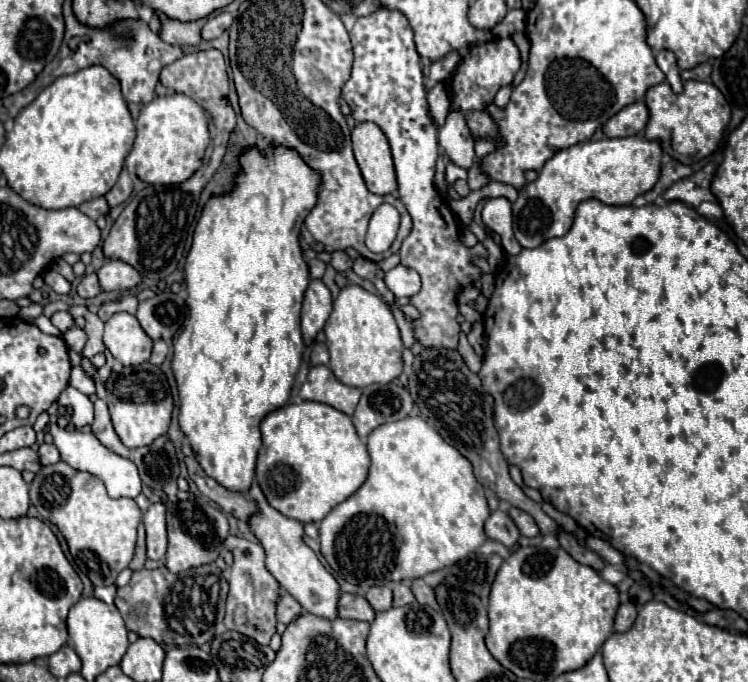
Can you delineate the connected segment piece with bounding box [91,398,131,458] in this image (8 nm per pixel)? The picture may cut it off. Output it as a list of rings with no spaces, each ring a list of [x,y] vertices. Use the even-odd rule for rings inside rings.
[[[95,400],[95,422],[93,422],[93,434],[97,436],[97,440],[109,448],[111,452],[123,456],[123,458],[129,458],[131,450],[123,446],[123,442],[119,440],[119,436],[115,434],[113,430],[113,424],[111,424],[111,418],[109,418],[109,410],[107,410],[107,404],[103,400]]]

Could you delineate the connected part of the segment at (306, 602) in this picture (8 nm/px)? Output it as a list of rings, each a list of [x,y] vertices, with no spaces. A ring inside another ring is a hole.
[[[253,482],[247,490],[247,494],[261,504],[261,516],[253,520],[253,524],[247,524],[249,530],[255,534],[255,538],[265,548],[265,566],[273,574],[273,578],[285,588],[307,612],[323,616],[323,618],[335,618],[337,616],[337,598],[339,598],[339,584],[337,580],[325,570],[325,566],[317,560],[315,552],[303,542],[303,524],[297,520],[291,520],[271,508],[259,490],[257,482]]]

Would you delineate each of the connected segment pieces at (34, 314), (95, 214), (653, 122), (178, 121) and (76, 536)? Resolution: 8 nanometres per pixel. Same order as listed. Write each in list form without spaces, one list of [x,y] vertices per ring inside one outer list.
[[[32,303],[28,307],[21,308],[18,315],[21,316],[26,321],[33,322],[34,318],[37,318],[42,313],[43,307],[39,304]]]
[[[95,198],[95,200],[89,200],[89,202],[81,204],[79,210],[81,210],[83,214],[87,214],[89,218],[97,220],[99,216],[103,216],[103,214],[109,210],[109,204],[107,204],[105,198]]]
[[[687,80],[681,94],[673,94],[667,82],[657,84],[645,94],[645,104],[649,108],[645,138],[657,140],[663,152],[681,164],[693,164],[713,154],[731,118],[731,108],[725,96],[713,84],[699,80]]]
[[[185,94],[157,96],[141,108],[135,122],[137,136],[125,166],[131,174],[137,174],[147,184],[181,184],[201,166],[205,148],[209,144],[207,116],[203,108]]]
[[[57,462],[37,472],[31,482],[31,504],[43,518],[61,530],[77,568],[93,586],[115,584],[117,574],[129,566],[135,552],[141,510],[133,498],[109,498],[105,484],[97,476]]]

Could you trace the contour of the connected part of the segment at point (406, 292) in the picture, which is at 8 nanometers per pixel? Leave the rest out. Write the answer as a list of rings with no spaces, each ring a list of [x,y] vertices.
[[[395,266],[395,268],[391,268],[389,272],[385,272],[385,286],[397,296],[397,298],[401,298],[401,296],[413,296],[413,294],[417,294],[419,292],[419,288],[421,288],[421,280],[419,280],[419,274],[415,272],[415,270],[411,270],[411,268],[405,268],[405,266]]]

